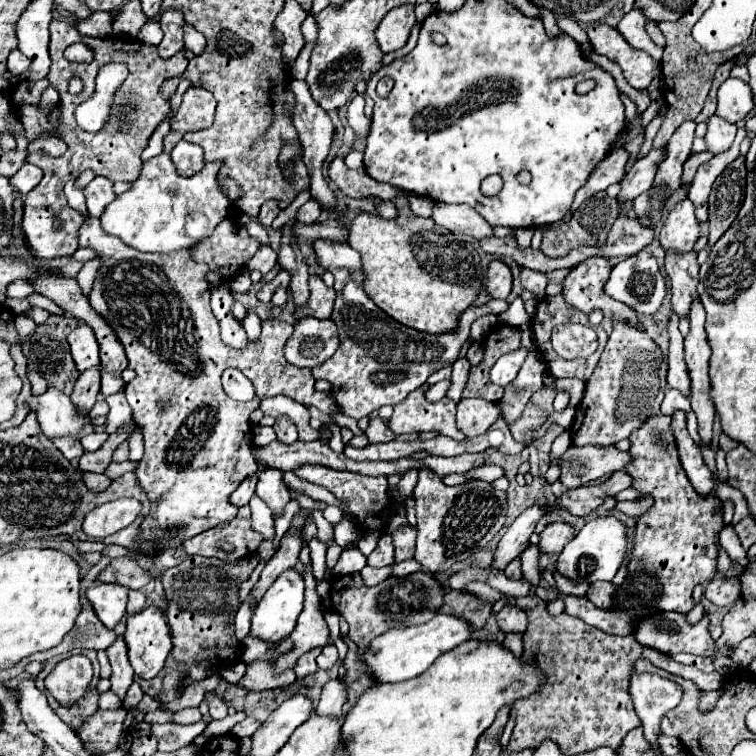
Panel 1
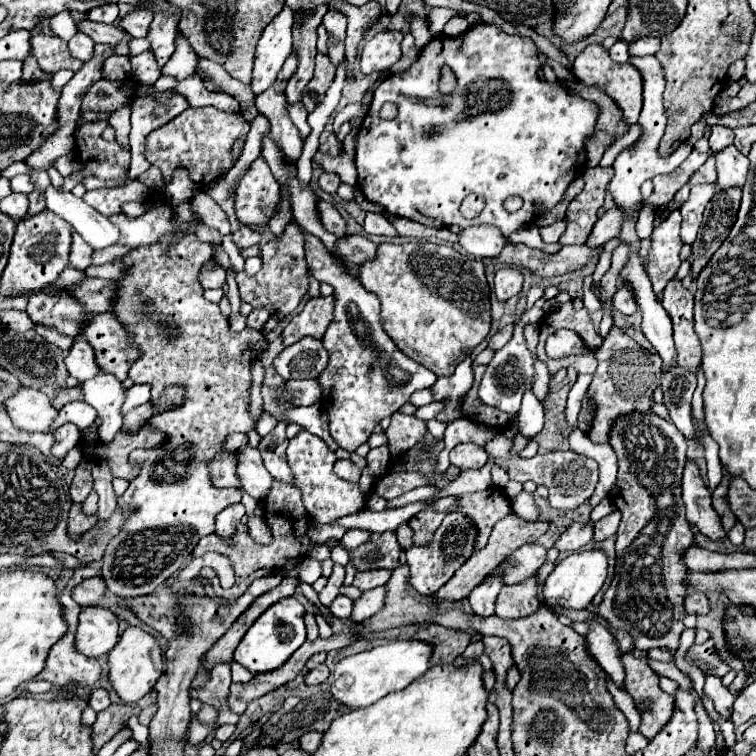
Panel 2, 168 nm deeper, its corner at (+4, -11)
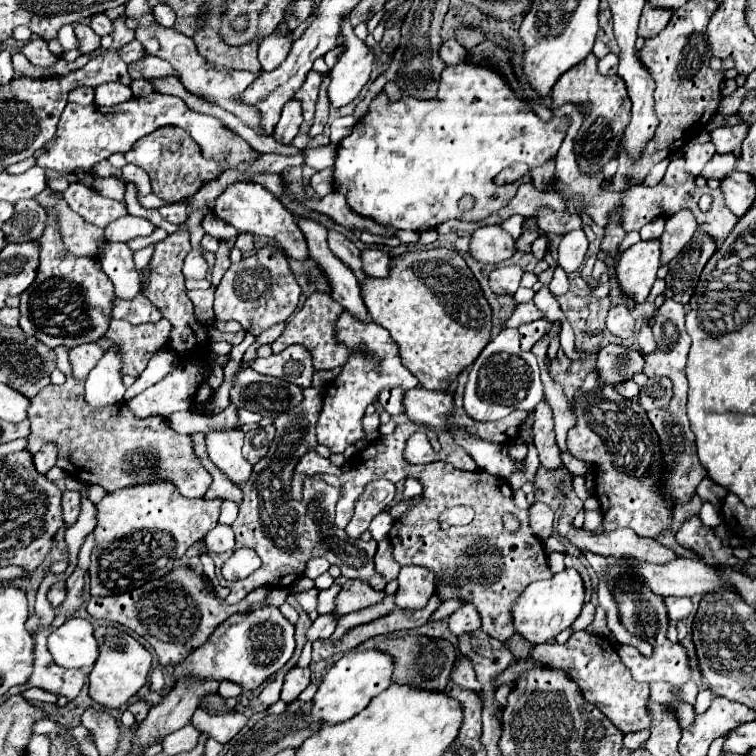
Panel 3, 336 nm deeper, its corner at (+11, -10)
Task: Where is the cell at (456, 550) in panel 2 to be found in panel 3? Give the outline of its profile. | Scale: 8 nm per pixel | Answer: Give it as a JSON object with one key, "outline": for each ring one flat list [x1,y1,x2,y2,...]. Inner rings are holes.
{"outline":[[408,565,400,569,398,575,398,591,396,591,396,605,400,609,422,609,434,593,434,577,432,571]]}

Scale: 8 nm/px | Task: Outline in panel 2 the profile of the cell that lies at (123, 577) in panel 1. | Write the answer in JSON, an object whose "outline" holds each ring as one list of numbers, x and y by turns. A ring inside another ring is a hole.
{"outline":[[97,576,97,578,89,578,89,580,81,582,81,584,77,584,77,586,73,588,71,596,73,596,73,600,75,600,79,606,93,606,93,604,97,604,99,600,103,600,103,592,105,592,105,584,103,584,103,580,99,580,99,576]]}

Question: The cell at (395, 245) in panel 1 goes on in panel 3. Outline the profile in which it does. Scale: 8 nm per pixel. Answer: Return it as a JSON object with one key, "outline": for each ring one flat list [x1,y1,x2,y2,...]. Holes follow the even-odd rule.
{"outline":[[454,249,406,251,392,257,390,273,384,279,366,277,360,283,364,305,370,317,390,331,390,337,400,349,400,359,426,389,448,389,460,371,470,367,490,341,492,311,482,295,482,289,470,267]]}

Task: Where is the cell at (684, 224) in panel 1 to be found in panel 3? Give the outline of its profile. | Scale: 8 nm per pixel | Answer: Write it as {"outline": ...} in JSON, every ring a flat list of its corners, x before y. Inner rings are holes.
{"outline":[[660,239,638,241,620,255,616,277,622,291,634,297,636,303,646,301,652,283,656,281,658,267,660,267]]}

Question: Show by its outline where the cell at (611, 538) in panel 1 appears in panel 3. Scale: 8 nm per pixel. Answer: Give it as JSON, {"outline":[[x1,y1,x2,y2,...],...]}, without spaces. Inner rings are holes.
{"outline":[[564,569,546,581,530,583,518,597,512,617,516,631,532,643,546,643,560,631,568,629,584,605,584,581,576,569]]}

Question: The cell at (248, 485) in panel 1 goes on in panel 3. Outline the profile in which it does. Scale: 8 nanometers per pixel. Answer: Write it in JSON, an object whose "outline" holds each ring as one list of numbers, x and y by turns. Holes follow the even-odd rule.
{"outline":[[220,523,204,537,204,543,206,543,208,551,212,551,212,553,232,551,234,549,234,531,230,525]]}

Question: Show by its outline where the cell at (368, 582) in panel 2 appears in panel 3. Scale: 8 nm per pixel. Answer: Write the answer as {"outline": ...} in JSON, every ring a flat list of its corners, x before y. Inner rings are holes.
{"outline":[[348,579,342,585,342,591,340,591,338,599,336,599,334,613,336,615,346,615,346,613,370,607,370,605,382,601,384,595,386,595,384,591,376,591,376,589,368,587,368,583,360,581,360,579]]}

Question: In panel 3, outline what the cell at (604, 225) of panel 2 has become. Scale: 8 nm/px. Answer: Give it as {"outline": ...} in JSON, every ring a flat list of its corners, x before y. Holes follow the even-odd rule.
{"outline":[[580,229,570,231,562,237,562,243,558,247,558,265,570,273,576,271,584,257,586,257,586,249,588,249,588,237,586,233,580,233]]}

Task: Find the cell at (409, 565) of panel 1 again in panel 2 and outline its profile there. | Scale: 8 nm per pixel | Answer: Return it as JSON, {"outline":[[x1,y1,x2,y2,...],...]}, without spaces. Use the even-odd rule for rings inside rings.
{"outline":[[373,588,371,592,363,592,355,602,353,602,353,612,349,616,351,622,361,622,375,612,383,608,383,598,385,598,385,588]]}

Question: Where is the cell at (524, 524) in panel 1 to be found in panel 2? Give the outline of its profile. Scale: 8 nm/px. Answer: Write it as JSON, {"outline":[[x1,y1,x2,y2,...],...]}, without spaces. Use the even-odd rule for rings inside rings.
{"outline":[[493,578,493,580,487,580,479,586,475,586,473,592,469,594,473,614,477,614,481,618,493,616,495,614,495,598,497,598,501,586,503,586,501,578]]}

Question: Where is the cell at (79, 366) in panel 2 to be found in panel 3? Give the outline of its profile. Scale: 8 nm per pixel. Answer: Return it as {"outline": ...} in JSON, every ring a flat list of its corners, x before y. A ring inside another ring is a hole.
{"outline":[[88,343,88,345,80,345,80,347,70,349,72,375,76,379,86,379,102,355,104,355,104,349,98,343]]}

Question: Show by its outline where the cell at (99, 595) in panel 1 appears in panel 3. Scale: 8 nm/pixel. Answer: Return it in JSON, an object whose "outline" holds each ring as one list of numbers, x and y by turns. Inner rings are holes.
{"outline":[[72,617,48,637,48,649,54,661,68,669,92,667,100,653,94,627,88,619]]}

